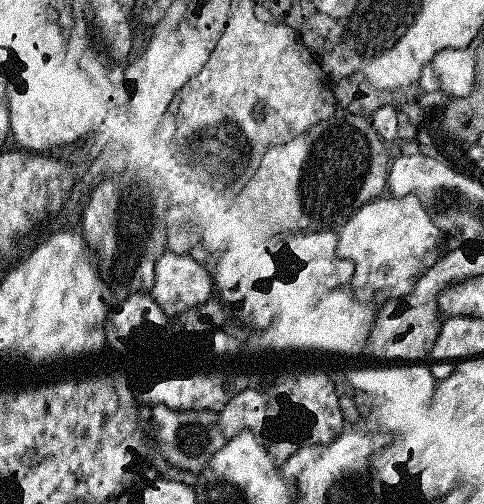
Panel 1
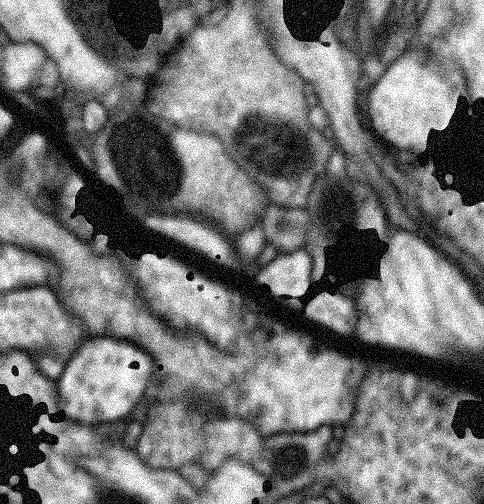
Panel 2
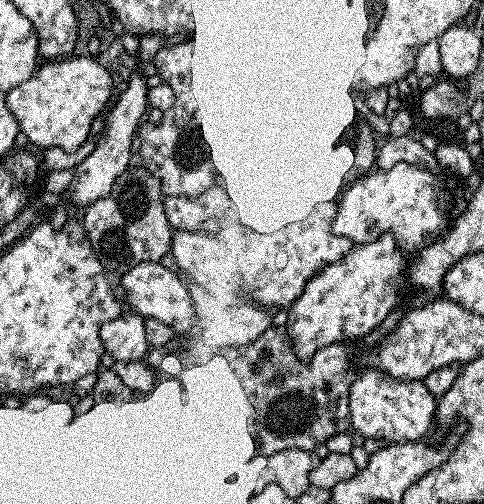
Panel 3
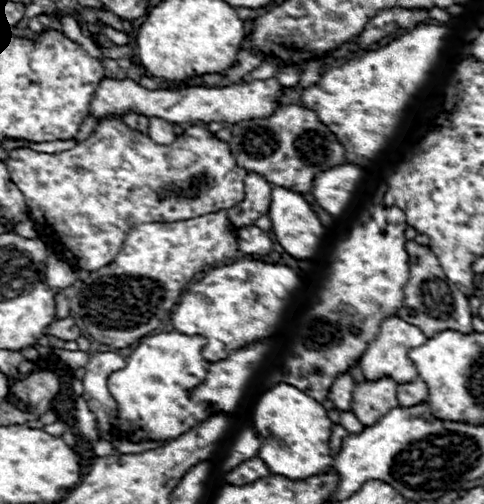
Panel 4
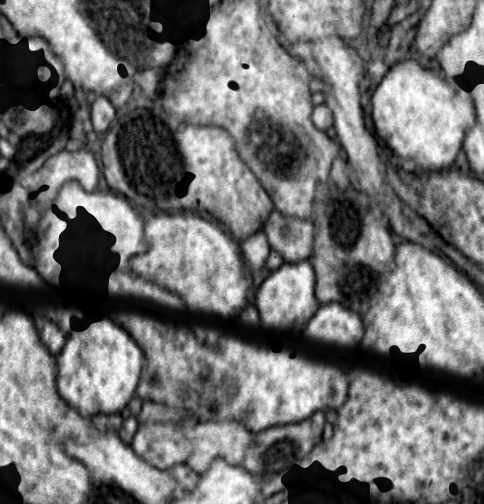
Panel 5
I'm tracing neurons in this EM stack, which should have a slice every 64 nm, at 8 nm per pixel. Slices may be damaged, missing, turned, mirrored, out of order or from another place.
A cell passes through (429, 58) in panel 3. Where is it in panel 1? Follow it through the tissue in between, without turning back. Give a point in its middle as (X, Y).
(427, 81)

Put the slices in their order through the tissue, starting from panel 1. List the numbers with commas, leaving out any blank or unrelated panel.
1, 2, 5, 4, 3

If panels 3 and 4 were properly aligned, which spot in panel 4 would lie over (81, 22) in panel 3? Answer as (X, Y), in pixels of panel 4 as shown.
(111, 22)

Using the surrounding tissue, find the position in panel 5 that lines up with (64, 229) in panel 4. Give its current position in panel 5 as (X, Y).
(195, 69)

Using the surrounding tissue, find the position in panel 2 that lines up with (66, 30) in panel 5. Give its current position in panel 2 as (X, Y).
(57, 34)

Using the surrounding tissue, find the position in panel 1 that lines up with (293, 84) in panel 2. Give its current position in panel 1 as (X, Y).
(191, 91)

